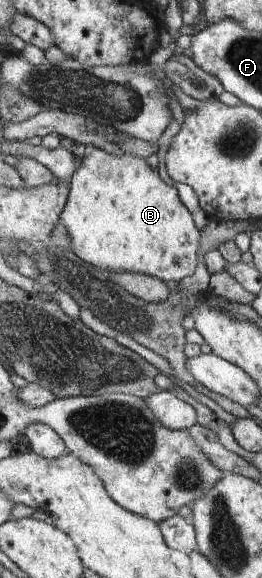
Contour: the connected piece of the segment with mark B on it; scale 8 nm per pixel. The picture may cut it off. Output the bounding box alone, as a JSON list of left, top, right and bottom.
[61,147,200,283]

